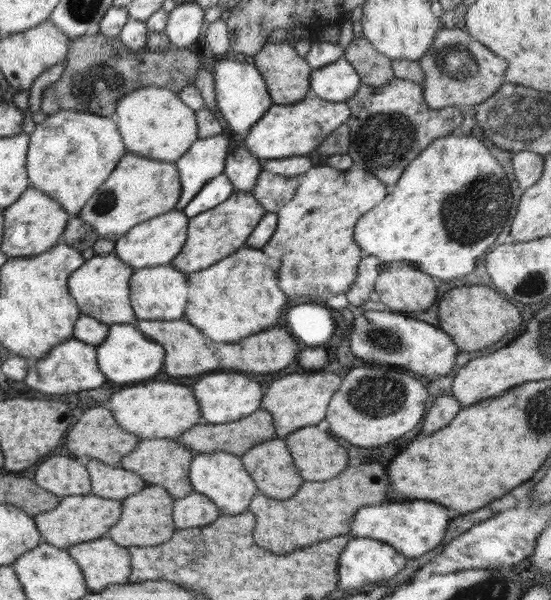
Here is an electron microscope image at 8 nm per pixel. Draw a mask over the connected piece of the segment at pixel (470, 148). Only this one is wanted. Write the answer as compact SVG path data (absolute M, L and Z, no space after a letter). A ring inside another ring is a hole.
M454 132L431 142L429 148L425 148L401 174L395 190L383 202L379 202L379 206L375 206L357 220L355 242L361 250L377 256L381 262L419 262L416 265L421 266L422 271L443 280L467 276L475 268L479 256L485 254L487 248L499 237L501 228L491 226L505 224L512 209L512 202L512 186L509 186L509 180L505 178L505 170L499 161L489 154L482 140L473 135Z

